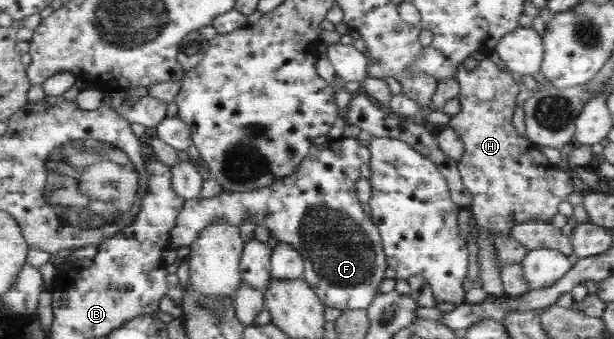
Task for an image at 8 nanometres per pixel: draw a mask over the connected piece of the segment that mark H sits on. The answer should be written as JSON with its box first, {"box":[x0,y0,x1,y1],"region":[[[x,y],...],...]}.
{"box":[447,56,577,237],"region":[[[487,56],[477,60],[471,70],[467,70],[463,63],[459,64],[454,80],[458,83],[456,98],[461,109],[458,114],[450,116],[447,125],[457,134],[464,147],[462,159],[456,162],[456,168],[462,185],[471,194],[472,202],[468,210],[471,212],[472,225],[511,237],[510,227],[521,222],[541,220],[549,224],[549,219],[557,213],[557,204],[565,201],[565,197],[577,189],[577,183],[563,165],[549,164],[537,146],[519,136],[511,125],[515,97],[521,85],[511,78],[511,73],[501,71]]]}

